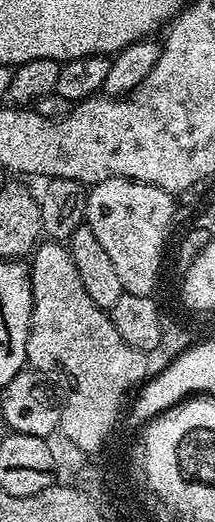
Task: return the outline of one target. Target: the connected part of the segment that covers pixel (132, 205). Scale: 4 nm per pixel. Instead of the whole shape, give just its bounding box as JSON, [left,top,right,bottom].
[85,178,170,294]

